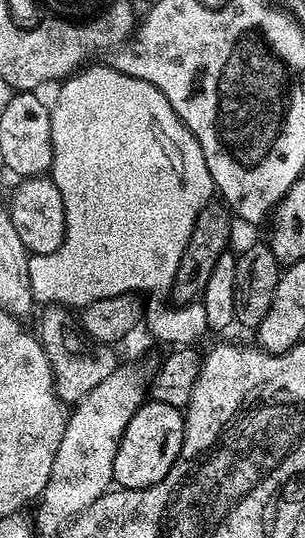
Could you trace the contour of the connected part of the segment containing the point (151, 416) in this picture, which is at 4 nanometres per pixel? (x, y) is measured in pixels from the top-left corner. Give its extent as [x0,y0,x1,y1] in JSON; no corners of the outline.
[113,400,185,490]

